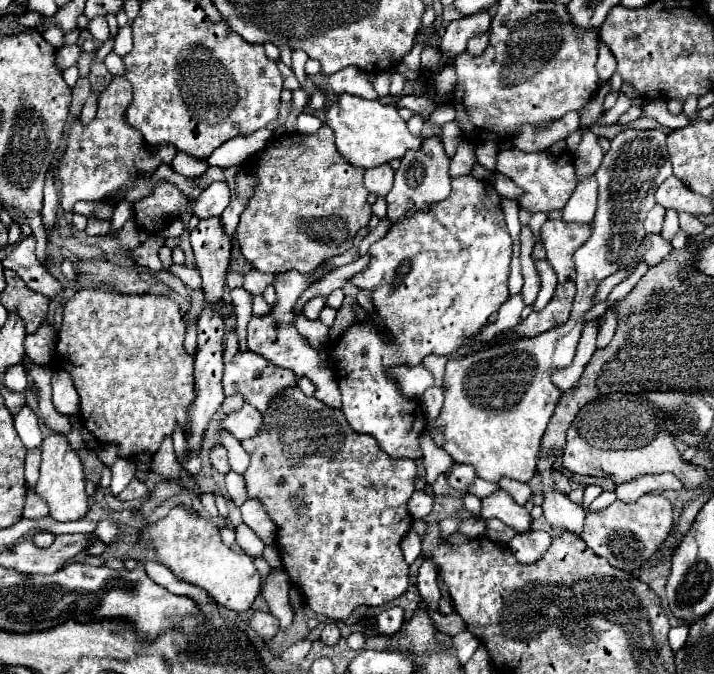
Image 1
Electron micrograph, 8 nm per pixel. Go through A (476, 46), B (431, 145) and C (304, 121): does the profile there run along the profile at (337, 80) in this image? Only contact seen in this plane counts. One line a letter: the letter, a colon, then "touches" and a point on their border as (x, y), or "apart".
A: apart
B: apart
C: apart

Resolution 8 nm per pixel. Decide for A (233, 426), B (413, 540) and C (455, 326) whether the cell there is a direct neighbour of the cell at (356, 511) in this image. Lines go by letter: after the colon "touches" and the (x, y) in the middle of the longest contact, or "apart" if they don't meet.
A: touches (258, 433)
B: touches (401, 548)
C: touches (374, 439)

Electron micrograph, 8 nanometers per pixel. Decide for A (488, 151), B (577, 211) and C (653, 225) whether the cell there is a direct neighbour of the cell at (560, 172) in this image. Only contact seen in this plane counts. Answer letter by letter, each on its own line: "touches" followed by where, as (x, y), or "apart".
A: touches (496, 161)
B: touches (571, 194)
C: apart

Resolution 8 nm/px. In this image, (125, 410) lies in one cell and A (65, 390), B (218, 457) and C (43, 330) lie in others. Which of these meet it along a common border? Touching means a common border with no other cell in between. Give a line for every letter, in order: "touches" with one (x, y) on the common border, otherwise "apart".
A: touches (73, 386)
B: apart
C: touches (54, 349)

